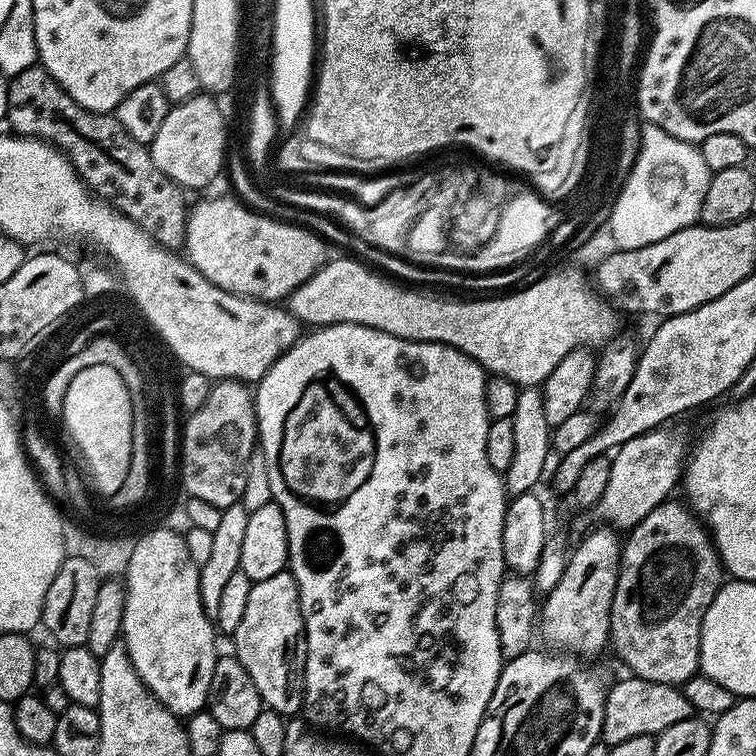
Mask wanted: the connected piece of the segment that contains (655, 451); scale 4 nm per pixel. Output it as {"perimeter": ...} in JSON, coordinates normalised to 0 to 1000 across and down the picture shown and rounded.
{"perimeter":[[[874,563],[854,574],[844,574],[844,579],[833,579],[833,585],[815,594],[807,616],[807,638],[786,673],[795,694],[811,701],[833,701],[849,690],[860,675],[885,660],[893,646],[896,649],[913,602],[913,582],[910,587],[909,579],[889,565],[894,563]]]}

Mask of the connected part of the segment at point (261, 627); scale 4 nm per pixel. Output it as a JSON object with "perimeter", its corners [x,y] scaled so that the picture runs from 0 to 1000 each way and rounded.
{"perimeter":[[[377,754],[335,771],[310,847],[310,866],[320,876],[325,892],[331,892],[331,902],[336,902],[341,913],[345,933],[377,950],[393,946],[402,929],[405,839],[394,770],[385,755]]]}

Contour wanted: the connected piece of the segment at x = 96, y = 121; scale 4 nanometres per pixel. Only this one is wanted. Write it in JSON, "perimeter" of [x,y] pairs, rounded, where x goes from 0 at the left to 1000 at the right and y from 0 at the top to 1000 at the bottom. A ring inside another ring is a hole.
{"perimeter":[[[56,87],[29,93],[29,98],[15,102],[11,106],[11,124],[8,164],[16,168],[12,171],[20,179],[60,185],[61,189],[79,197],[95,216],[118,254],[147,270],[167,288],[172,288],[172,294],[177,294],[188,306],[201,312],[213,328],[233,331],[242,324],[251,274],[250,266],[243,266],[245,250],[230,242],[220,230],[214,230],[209,220],[204,220],[200,200],[192,192],[177,188],[177,183],[172,183],[172,177],[161,172],[152,152],[140,148],[120,148],[103,140],[103,135],[98,135],[98,130],[93,130],[93,124],[87,124],[87,119],[82,119],[78,108]]]}

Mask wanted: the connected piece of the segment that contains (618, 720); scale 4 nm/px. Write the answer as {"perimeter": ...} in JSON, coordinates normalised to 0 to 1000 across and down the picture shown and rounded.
{"perimeter":[[[832,893],[829,898],[803,911],[794,967],[798,983],[808,987],[828,981],[832,976],[866,976],[876,966],[881,966],[881,960],[892,960],[892,955],[902,955],[918,946],[913,929],[907,929],[903,914],[896,906],[860,902],[839,893]]]}

